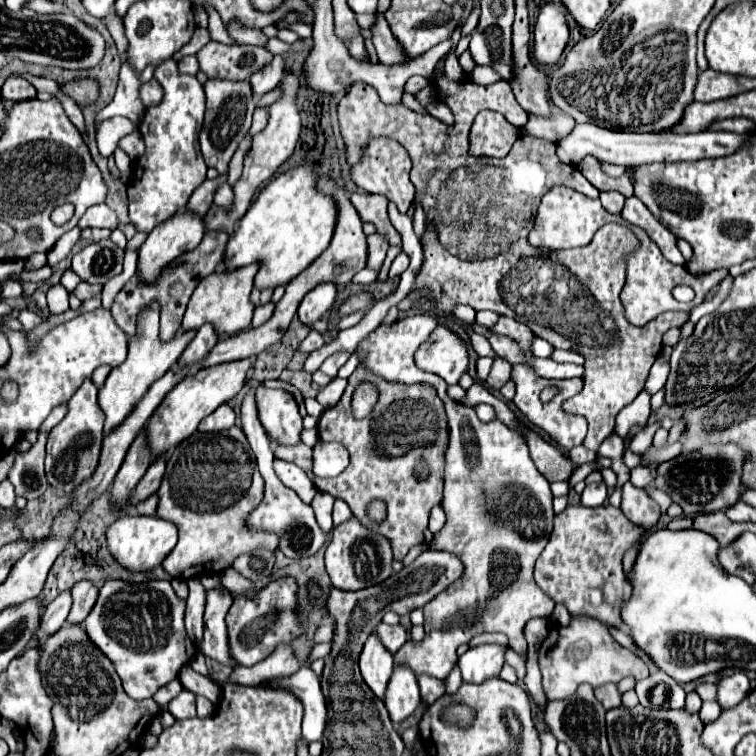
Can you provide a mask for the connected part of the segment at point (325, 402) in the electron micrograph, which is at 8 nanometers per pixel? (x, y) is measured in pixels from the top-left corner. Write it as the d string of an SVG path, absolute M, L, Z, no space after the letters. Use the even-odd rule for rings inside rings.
M337 378L337 380L331 380L325 388L319 390L317 402L319 402L324 409L335 406L343 395L346 386L347 379Z

